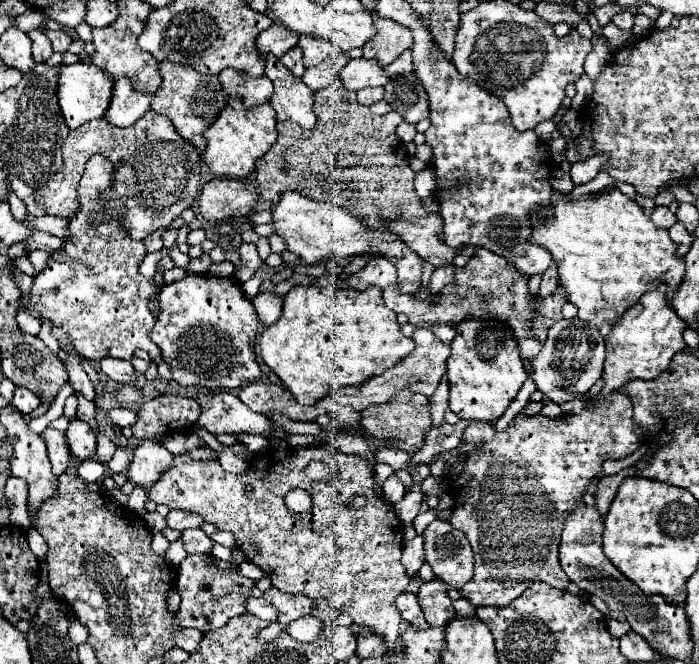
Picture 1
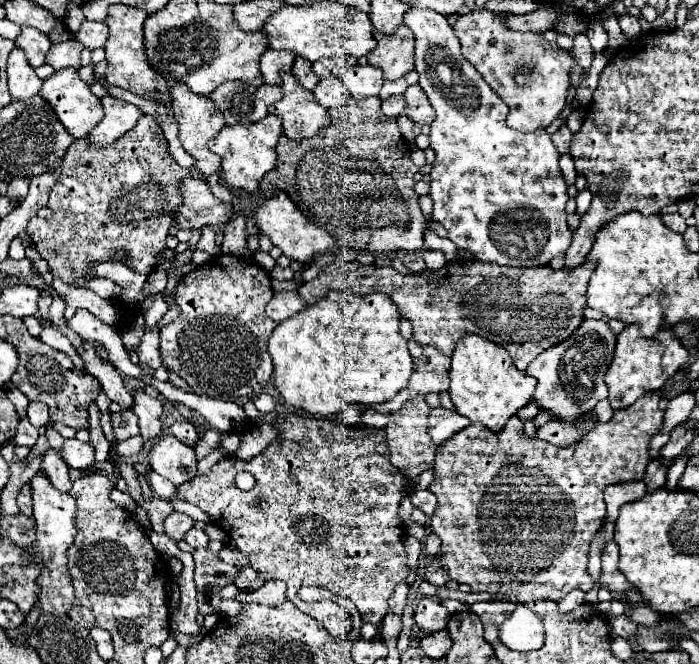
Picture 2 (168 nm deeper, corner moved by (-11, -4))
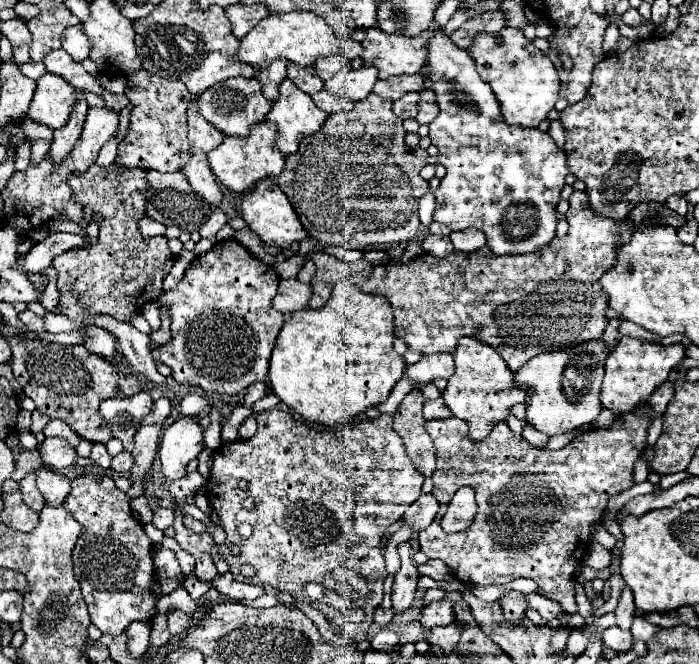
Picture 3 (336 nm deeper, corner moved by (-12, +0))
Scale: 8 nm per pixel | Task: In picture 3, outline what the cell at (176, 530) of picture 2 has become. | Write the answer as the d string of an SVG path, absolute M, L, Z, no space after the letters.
M158 507L154 511L154 519L152 519L152 525L160 531L166 531L174 521L174 509L164 509L164 507Z

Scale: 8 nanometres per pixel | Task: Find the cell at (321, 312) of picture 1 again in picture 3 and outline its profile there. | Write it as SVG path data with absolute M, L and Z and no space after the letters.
M342 281L332 289L332 297L322 309L302 309L288 315L270 357L268 379L272 391L308 423L326 427L350 423L366 409L384 403L396 381L402 379L406 365L402 357L392 349L392 343L394 317L390 303L380 295L362 293L348 281Z

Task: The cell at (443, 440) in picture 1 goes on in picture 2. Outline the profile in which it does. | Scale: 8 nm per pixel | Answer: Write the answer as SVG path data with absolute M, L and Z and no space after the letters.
M433 409L429 415L429 435L437 447L441 447L445 441L449 441L453 435L463 431L469 425L465 417L461 417L455 411L447 409Z

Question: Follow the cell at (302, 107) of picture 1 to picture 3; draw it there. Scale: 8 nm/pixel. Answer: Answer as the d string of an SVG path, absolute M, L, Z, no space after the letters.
M290 79L280 83L280 97L272 105L272 111L266 115L266 119L274 121L278 127L276 143L284 157L296 153L300 141L316 133L324 125L326 117L328 115L320 111L314 101Z

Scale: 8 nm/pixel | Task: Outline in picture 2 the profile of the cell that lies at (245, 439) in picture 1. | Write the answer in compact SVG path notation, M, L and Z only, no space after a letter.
M225 433L222 434L221 440L218 443L221 449L226 451L235 451L240 445L240 436L237 433Z

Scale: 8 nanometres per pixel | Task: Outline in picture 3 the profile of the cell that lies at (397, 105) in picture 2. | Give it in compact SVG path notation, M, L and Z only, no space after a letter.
M408 93L408 95L400 97L398 101L394 101L394 113L400 119L414 117L418 113L418 103L420 103L420 93Z

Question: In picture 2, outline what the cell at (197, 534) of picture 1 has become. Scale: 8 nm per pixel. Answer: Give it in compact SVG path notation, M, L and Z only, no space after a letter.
M191 529L187 535L185 535L185 541L187 545L191 545L193 549L207 549L209 547L209 537L205 531L199 531L199 529Z

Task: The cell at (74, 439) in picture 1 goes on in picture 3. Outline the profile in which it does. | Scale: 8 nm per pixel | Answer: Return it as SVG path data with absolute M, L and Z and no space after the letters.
M46 437L40 445L38 445L38 451L40 451L40 457L42 457L42 463L50 469L66 469L74 463L74 459L78 457L76 455L76 449L70 447L64 439L60 437Z

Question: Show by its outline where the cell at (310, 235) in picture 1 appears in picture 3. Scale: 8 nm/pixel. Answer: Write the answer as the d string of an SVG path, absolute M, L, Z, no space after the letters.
M262 179L254 185L254 189L242 199L242 219L246 225L262 239L266 245L276 245L280 249L290 247L292 241L302 241L306 237L306 231L290 205L288 197L282 193L282 189L272 179Z

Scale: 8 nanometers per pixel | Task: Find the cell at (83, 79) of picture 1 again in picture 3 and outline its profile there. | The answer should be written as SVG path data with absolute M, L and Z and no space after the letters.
M46 73L36 81L36 93L28 109L28 117L50 129L60 129L68 121L68 111L72 111L74 87L68 87L58 75Z

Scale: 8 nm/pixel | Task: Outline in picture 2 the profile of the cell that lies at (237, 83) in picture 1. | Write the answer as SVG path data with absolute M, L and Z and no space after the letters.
M227 81L219 85L211 99L219 105L227 125L253 123L269 113L269 107L281 99L281 85L253 87L243 81Z

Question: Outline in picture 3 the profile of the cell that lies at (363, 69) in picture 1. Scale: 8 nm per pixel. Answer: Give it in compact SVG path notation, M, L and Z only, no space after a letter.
M374 67L360 69L344 69L336 73L330 81L324 83L324 89L332 95L346 97L350 101L364 101L378 79L378 71Z

